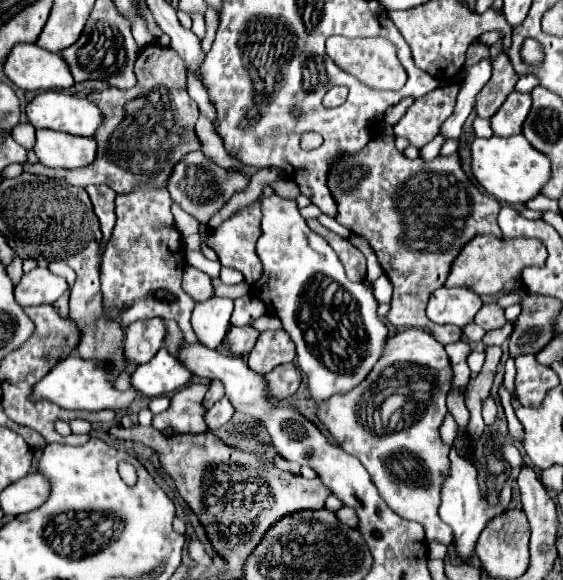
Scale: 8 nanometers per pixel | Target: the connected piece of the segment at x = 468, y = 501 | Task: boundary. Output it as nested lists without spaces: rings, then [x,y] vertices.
[[[452,446],[450,448],[450,472],[448,476],[444,478],[442,482],[442,492],[440,492],[440,518],[454,530],[454,548],[456,548],[456,554],[466,560],[468,556],[474,554],[474,546],[476,546],[476,538],[480,536],[480,532],[484,530],[484,526],[488,524],[490,518],[495,517],[503,513],[509,503],[512,500],[512,488],[508,483],[505,483],[503,489],[499,494],[499,502],[497,505],[490,506],[482,494],[480,494],[480,488],[478,488],[478,482],[476,482],[476,468],[472,466],[472,462],[468,462],[466,458],[458,456],[456,448]]]

